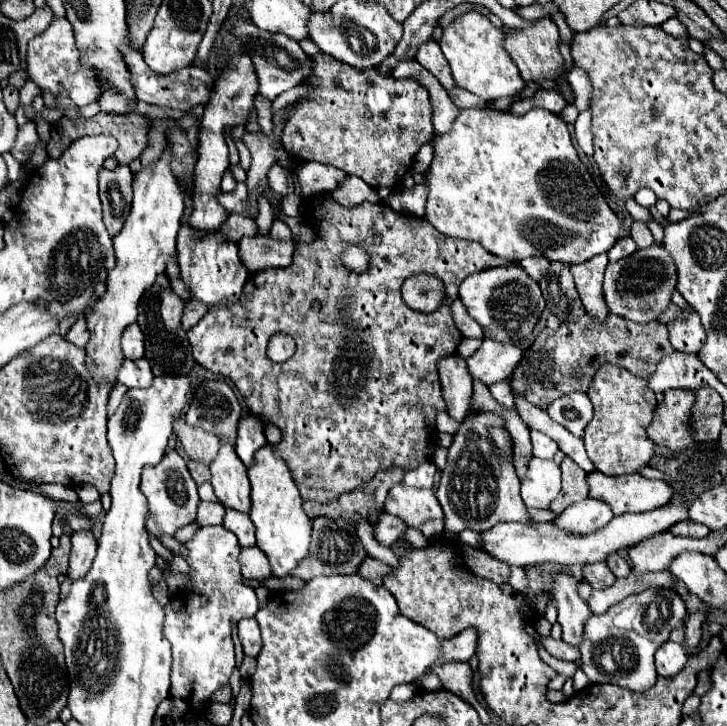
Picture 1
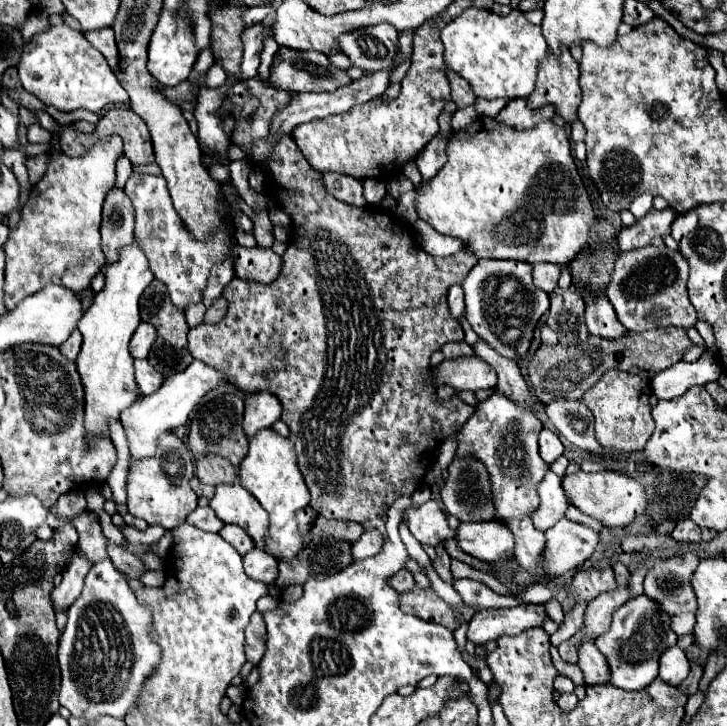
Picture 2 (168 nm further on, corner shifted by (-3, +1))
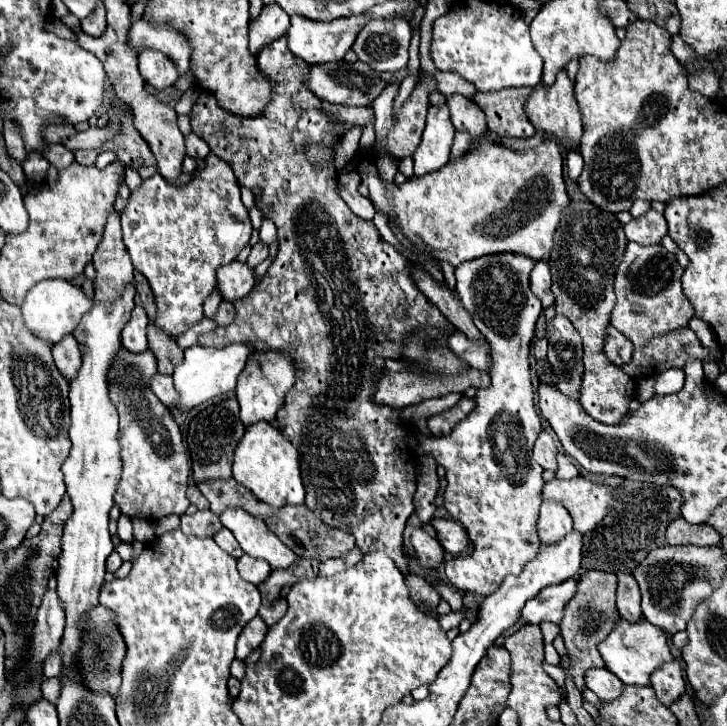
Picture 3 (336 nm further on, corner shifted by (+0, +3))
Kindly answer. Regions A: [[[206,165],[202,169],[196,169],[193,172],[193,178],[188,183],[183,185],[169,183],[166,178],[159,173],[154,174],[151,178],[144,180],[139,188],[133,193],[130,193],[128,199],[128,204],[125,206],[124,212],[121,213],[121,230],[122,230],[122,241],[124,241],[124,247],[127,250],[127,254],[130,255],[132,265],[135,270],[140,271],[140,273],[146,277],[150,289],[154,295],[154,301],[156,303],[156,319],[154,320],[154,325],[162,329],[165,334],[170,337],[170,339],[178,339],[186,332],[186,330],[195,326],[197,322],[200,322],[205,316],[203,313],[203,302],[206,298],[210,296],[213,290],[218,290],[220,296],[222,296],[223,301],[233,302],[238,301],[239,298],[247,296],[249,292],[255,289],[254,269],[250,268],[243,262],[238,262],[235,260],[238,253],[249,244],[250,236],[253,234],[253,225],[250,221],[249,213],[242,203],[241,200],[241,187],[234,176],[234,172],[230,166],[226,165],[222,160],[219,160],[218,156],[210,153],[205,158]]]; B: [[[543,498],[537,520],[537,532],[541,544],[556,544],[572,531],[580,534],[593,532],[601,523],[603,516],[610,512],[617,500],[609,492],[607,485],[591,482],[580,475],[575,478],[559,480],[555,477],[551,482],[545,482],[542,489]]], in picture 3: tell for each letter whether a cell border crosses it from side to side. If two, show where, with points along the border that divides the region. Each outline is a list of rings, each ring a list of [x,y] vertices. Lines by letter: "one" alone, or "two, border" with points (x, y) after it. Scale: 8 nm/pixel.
A: two, border (234, 259), (221, 265), (215, 271), (216, 288)
B: two, border (543, 500), (558, 501), (570, 516), (573, 530)

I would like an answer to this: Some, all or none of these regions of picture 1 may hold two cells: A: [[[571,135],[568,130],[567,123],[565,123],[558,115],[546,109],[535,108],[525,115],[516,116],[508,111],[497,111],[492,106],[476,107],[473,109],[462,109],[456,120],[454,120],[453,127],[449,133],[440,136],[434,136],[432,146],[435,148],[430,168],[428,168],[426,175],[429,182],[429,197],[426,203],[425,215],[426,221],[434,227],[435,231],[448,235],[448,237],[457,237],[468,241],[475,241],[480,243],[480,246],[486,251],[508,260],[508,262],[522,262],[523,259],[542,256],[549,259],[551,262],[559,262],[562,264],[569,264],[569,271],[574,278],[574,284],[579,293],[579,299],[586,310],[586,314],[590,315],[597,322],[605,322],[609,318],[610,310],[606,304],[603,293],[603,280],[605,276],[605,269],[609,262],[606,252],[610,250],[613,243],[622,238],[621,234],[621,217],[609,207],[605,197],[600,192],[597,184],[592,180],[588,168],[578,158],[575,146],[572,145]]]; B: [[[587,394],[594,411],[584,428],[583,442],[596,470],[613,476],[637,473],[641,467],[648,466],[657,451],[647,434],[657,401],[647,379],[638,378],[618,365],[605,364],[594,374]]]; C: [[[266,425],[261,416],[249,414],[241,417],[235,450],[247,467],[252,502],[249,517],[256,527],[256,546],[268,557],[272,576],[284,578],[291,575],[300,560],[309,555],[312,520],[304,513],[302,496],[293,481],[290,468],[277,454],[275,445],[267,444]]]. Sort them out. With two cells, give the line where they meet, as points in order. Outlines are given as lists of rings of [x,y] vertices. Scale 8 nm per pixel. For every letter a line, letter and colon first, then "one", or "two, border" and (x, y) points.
A: two, border (605, 253), (601, 252), (585, 261), (569, 265)
B: one
C: two, border (266, 444), (253, 455), (251, 463), (247, 468)

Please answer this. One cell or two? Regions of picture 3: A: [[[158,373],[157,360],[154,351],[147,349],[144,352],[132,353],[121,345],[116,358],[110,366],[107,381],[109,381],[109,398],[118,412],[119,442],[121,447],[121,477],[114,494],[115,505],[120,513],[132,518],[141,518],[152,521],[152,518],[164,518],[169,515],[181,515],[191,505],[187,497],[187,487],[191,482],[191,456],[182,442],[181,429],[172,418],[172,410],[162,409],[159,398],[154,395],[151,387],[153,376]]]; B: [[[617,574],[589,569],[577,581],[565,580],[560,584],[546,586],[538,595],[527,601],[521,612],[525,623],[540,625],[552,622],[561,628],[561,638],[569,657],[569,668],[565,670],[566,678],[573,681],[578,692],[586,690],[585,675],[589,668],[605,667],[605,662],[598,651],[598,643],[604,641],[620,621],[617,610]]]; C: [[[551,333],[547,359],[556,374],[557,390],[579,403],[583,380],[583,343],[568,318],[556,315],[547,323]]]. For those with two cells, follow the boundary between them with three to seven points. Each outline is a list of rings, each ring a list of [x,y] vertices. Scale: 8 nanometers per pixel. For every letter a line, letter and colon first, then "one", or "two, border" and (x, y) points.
A: one
B: two, border (577, 581), (576, 591), (565, 605), (559, 625)
C: one

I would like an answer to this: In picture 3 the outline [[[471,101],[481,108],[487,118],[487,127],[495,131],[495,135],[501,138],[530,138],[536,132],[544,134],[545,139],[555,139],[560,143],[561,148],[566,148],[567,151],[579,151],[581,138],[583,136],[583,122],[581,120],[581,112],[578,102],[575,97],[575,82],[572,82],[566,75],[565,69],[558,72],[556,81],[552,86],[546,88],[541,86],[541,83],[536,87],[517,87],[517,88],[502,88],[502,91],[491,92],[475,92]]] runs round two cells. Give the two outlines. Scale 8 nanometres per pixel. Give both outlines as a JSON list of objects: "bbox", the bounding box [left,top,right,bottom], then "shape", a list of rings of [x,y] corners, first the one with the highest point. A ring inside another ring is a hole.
[{"bbox":[525,69,583,151],"shape":[[[565,69],[558,72],[556,81],[552,86],[546,88],[541,86],[533,87],[533,92],[525,104],[525,111],[528,120],[533,124],[536,132],[544,134],[545,139],[555,139],[560,143],[561,148],[567,151],[579,151],[581,138],[583,136],[583,122],[581,112],[575,97],[575,82],[572,82],[566,75]]]},{"bbox":[471,87,536,138],"shape":[[[531,87],[502,88],[502,91],[475,92],[471,101],[481,108],[487,118],[487,127],[501,138],[530,138],[536,134],[527,118],[525,104]]]}]

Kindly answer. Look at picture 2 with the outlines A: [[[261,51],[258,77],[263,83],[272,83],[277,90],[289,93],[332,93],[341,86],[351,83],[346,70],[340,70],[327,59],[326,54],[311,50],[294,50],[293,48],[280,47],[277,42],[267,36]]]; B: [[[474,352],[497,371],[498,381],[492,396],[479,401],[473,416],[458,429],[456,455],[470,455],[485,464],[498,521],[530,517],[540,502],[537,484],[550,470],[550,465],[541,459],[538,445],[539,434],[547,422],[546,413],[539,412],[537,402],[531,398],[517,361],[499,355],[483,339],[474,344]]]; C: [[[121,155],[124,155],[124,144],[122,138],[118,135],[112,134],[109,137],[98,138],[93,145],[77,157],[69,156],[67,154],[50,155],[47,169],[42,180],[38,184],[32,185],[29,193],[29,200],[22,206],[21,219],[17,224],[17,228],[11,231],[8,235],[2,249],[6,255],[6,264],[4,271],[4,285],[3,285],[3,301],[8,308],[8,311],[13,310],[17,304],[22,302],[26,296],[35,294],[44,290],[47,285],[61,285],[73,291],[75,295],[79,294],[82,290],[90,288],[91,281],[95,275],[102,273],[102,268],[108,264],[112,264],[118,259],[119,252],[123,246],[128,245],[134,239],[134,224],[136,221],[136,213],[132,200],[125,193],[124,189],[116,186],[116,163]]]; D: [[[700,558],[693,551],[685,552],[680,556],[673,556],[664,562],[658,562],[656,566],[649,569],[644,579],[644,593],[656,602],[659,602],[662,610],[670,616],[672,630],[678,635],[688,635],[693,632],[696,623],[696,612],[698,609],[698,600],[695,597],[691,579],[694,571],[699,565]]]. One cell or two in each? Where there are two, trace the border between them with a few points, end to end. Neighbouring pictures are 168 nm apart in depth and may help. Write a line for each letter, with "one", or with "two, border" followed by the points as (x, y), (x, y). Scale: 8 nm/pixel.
A: two, border (280, 47), (272, 58), (269, 68), (269, 81)
B: two, border (496, 391), (500, 390), (512, 401), (544, 422)
C: two, border (115, 186), (105, 194), (101, 207), (101, 223), (99, 226), (100, 247), (107, 264)
D: one

